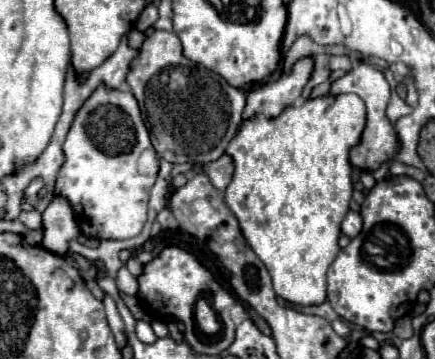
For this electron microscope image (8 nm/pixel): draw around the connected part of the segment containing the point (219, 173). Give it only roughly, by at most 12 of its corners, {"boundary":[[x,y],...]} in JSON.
{"boundary":[[227,154],[209,162],[205,172],[217,190],[231,180],[233,160]]}

